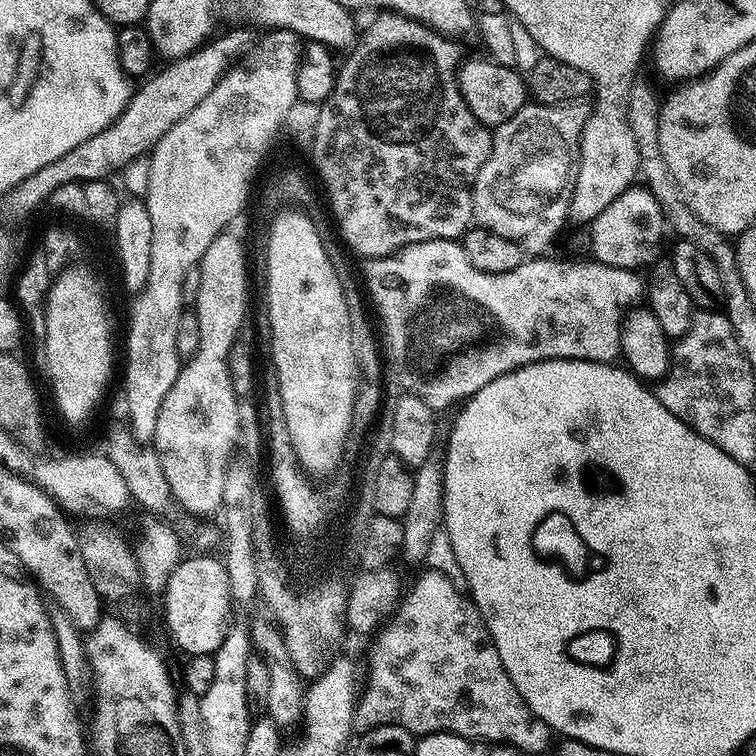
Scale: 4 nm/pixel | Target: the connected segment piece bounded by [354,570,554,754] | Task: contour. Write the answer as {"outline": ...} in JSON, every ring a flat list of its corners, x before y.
{"outline":[[424,570,424,573,417,578,416,585,409,592,407,589,403,593,396,611,392,613,387,623,375,633,374,639,376,641,373,642,372,649,368,652,368,681,362,684,362,691,359,693,356,702,354,724,357,729,367,730,383,724,393,724,394,726,402,726,407,732,411,732,417,737,430,736,433,732,450,732,454,736,464,736,467,740,507,744,510,748,517,748,521,754,544,752,548,748,548,743,554,739,552,729,546,726,546,722,542,722,542,718,538,718,532,713,530,706,526,706,522,694,518,694,514,682,510,682,510,678,502,666,502,658,498,658,498,650,494,646,492,636,484,624,484,619,480,617,480,611,476,609,476,605,461,591,457,581,446,578,441,572]]}

